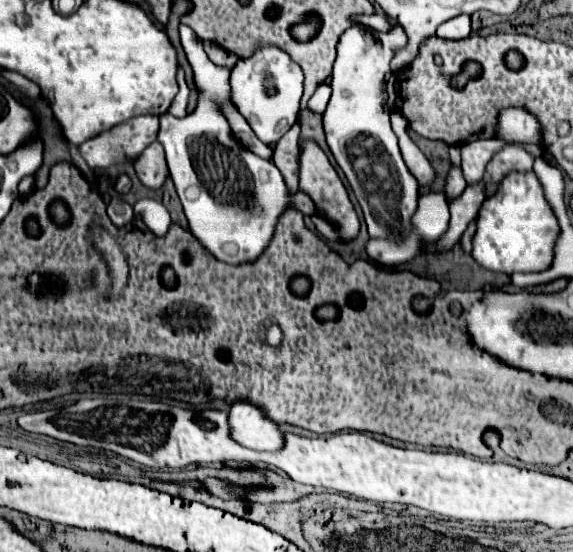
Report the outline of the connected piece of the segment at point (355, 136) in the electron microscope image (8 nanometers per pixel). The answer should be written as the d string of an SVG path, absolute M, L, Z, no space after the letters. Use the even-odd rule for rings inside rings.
M400 25L390 33L350 27L338 43L338 57L330 81L332 97L324 111L328 147L362 207L372 239L400 241L400 237L408 237L408 233L412 233L412 213L418 205L418 181L412 179L398 149L398 137L390 127L386 93L394 49L404 45L406 33ZM382 167L388 167L390 173L382 175Z

